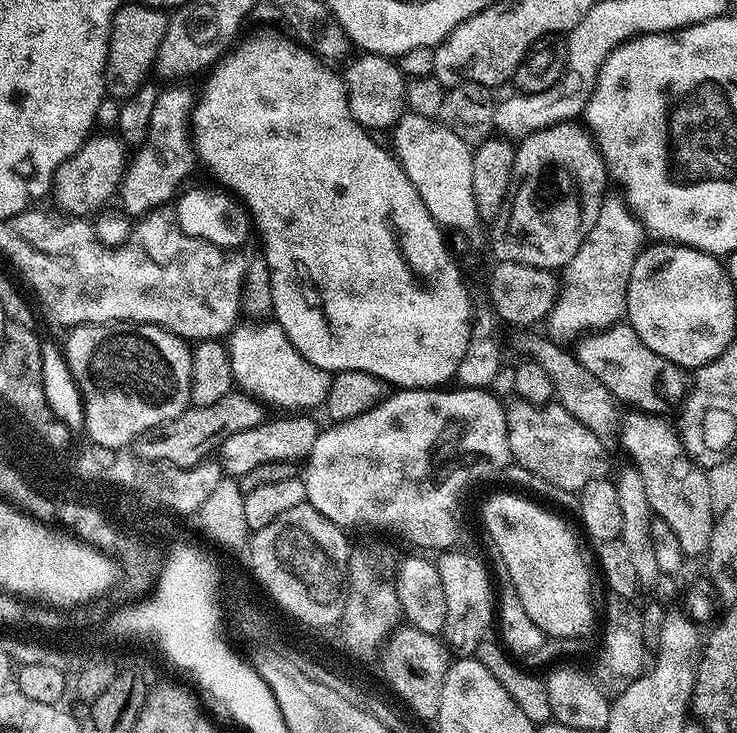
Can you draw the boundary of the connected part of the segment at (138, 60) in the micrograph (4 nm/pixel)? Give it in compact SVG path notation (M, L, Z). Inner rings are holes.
M125 2L112 16L112 35L108 37L108 61L104 67L104 87L107 95L127 98L149 79L162 38L166 34L169 13L152 7L151 3Z

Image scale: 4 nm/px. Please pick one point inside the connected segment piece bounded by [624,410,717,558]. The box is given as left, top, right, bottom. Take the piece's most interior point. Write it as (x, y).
(680, 494)

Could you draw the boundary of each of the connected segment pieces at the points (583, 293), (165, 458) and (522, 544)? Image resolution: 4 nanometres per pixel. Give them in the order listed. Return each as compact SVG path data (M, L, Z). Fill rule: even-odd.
M605 195L598 210L594 230L586 234L586 242L578 246L578 254L562 269L560 296L547 318L547 331L557 341L579 337L601 328L609 328L625 319L628 310L630 270L645 247L646 229L623 195Z
M233 390L226 394L226 398L218 398L218 402L213 402L211 406L189 406L178 418L142 433L139 440L135 441L134 452L142 460L173 464L176 467L184 464L192 468L209 459L224 440L230 438L230 434L242 434L242 430L250 430L261 424L260 411L262 408L257 401L239 390Z
M500 492L484 504L480 516L484 519L484 528L508 571L507 583L518 594L522 607L534 622L538 622L545 637L561 636L572 640L575 636L584 636L592 628L592 572L580 553L580 544L572 533L572 528L560 516L555 516L548 508L527 500L524 496L515 496L512 492Z

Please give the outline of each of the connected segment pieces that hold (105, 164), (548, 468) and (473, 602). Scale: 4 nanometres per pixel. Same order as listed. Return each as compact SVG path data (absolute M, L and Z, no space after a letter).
M89 135L80 149L69 160L62 162L62 166L58 166L52 178L52 192L60 203L59 211L73 218L88 218L91 212L99 213L99 208L119 193L120 183L130 163L129 149L119 135L96 135Z
M519 398L513 401L507 405L506 422L512 459L517 465L520 463L530 475L572 494L579 493L586 482L603 480L609 475L605 441L591 433L560 403L541 406Z
M445 550L435 557L438 578L444 583L446 594L446 622L443 639L451 644L453 657L472 658L476 655L476 647L486 639L488 627L494 624L494 588L492 580L484 576L484 564L475 560L468 552Z

